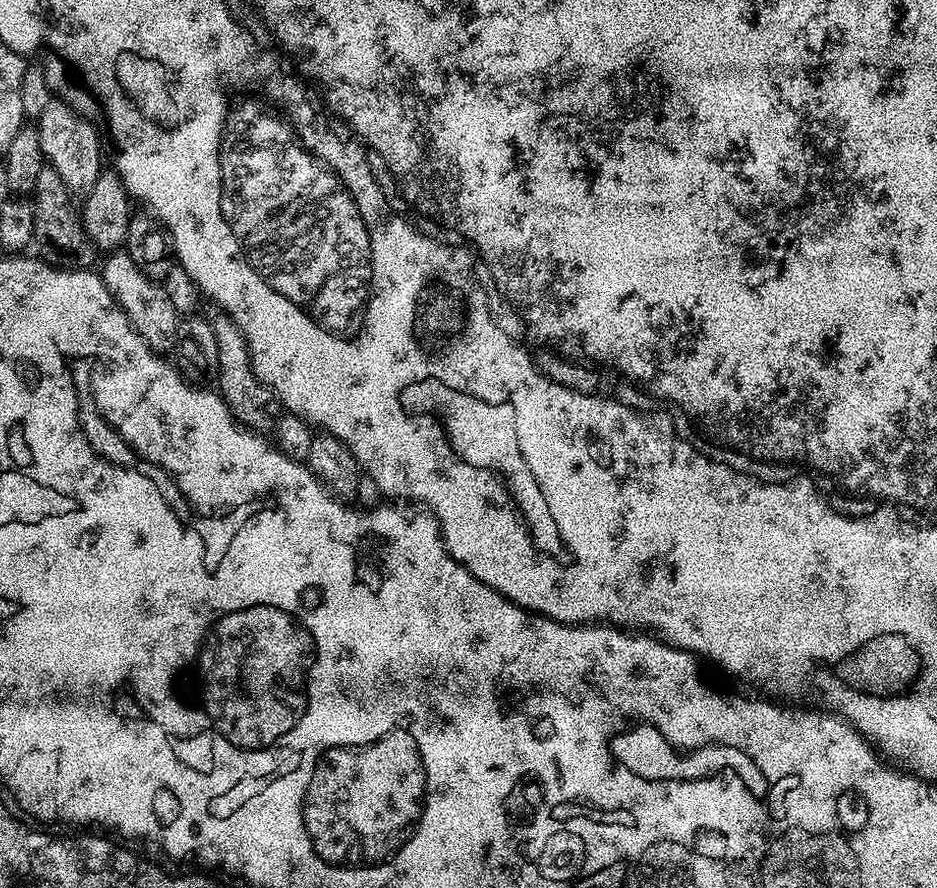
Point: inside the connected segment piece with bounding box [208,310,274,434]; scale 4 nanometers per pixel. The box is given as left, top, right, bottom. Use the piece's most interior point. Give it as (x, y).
(248, 400)

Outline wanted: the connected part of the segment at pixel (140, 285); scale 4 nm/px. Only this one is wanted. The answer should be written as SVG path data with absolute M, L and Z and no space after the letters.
M117 250L105 255L104 272L102 279L106 290L115 298L116 304L127 315L128 320L141 337L145 344L157 354L171 353L176 347L177 322L180 314L174 310L173 303L168 299L163 283L151 280L138 265L134 258L130 258L127 250Z

